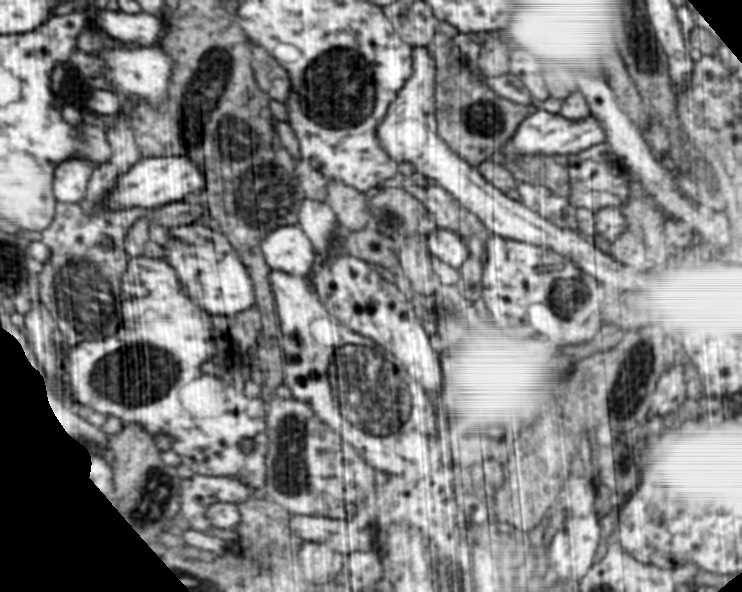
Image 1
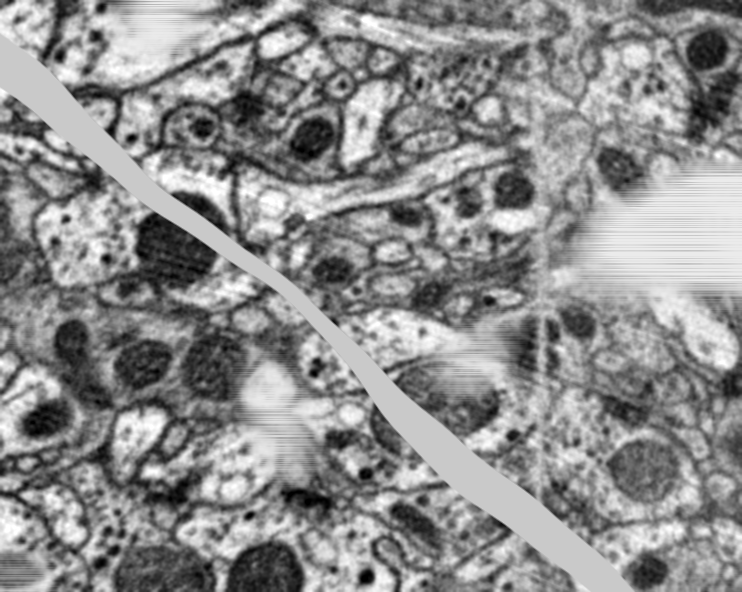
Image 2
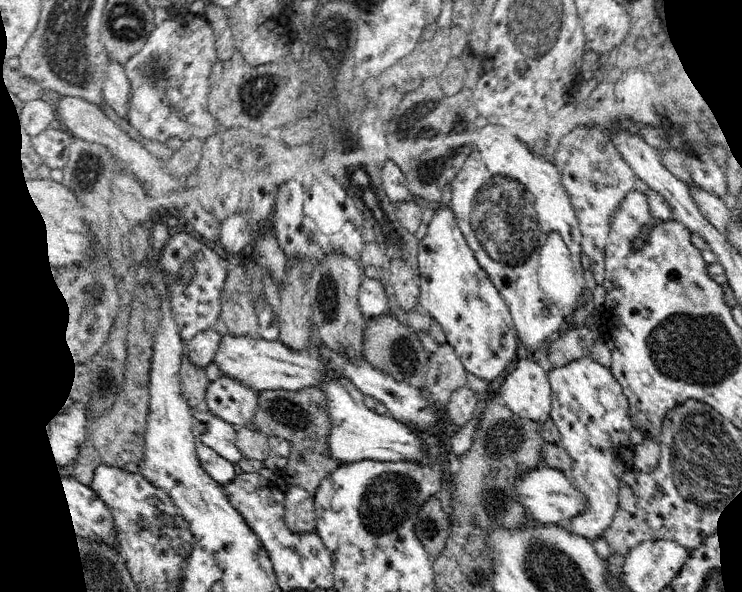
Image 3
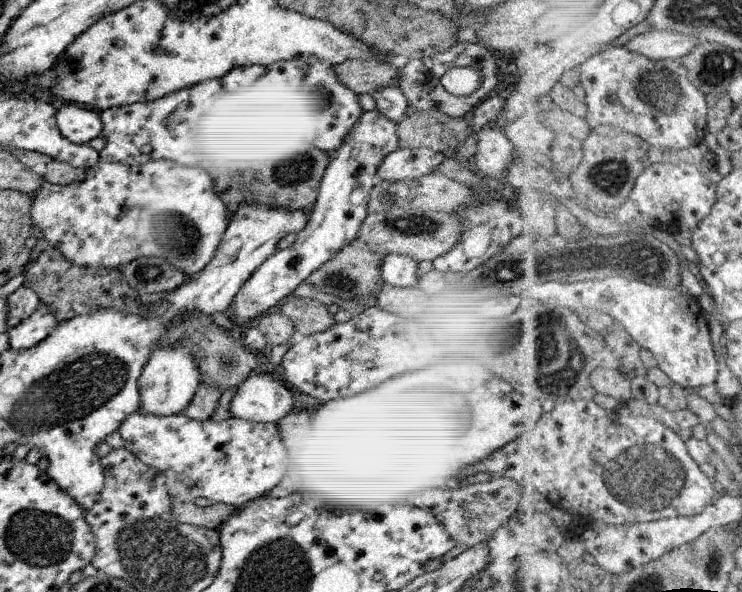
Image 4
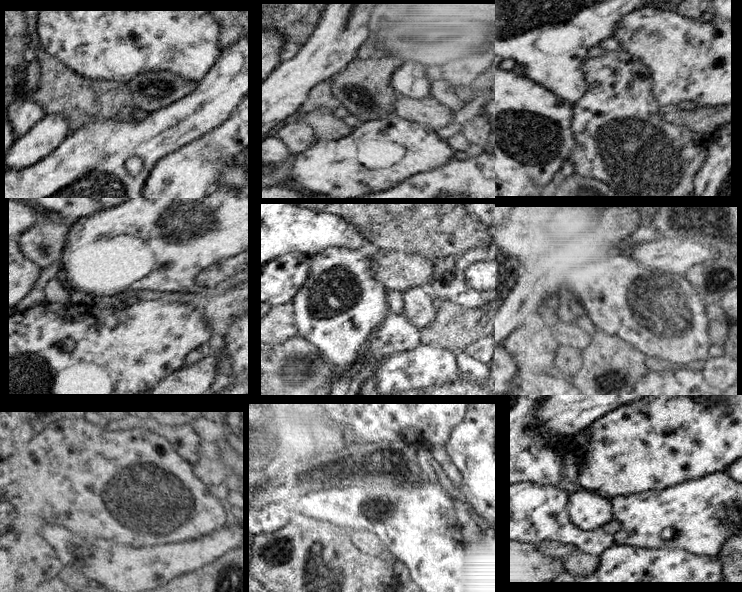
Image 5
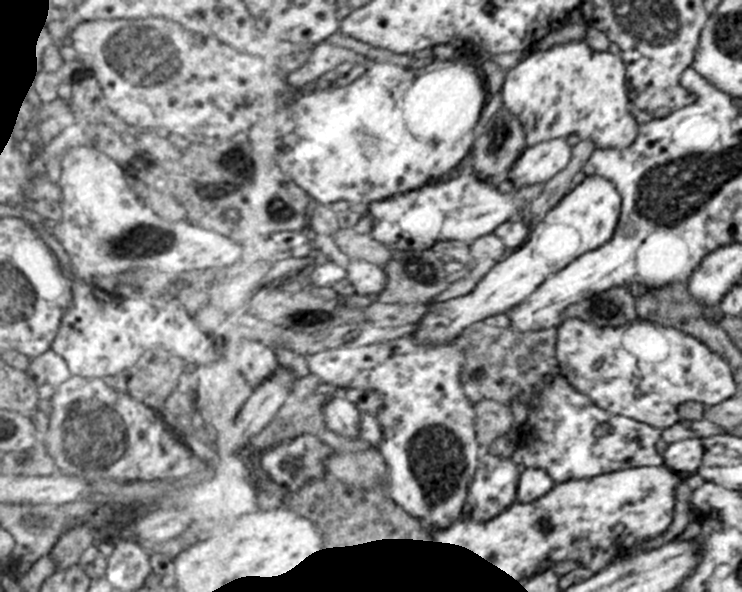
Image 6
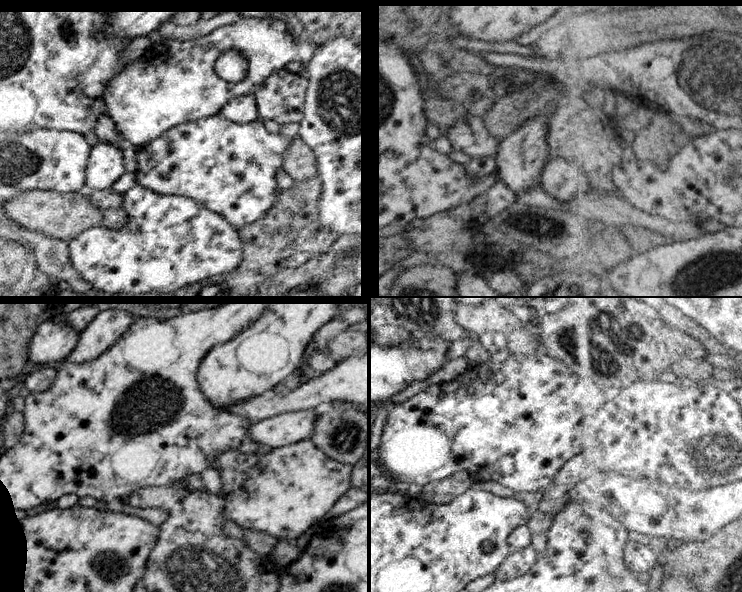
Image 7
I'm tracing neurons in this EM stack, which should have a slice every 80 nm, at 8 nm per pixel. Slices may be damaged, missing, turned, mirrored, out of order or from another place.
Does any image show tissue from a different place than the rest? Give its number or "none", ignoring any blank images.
none

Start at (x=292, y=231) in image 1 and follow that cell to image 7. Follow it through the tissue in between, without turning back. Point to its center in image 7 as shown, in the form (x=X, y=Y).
(x=285, y=429)

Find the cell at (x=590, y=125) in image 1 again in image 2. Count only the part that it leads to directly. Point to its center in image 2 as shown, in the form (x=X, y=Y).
(x=363, y=115)

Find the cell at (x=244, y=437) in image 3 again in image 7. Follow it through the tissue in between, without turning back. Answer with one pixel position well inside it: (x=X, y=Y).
(x=299, y=162)

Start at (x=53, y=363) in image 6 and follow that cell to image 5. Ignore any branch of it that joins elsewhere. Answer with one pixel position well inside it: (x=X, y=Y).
(x=723, y=372)

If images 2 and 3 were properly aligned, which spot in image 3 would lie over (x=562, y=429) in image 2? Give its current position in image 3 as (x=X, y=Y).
(x=516, y=110)

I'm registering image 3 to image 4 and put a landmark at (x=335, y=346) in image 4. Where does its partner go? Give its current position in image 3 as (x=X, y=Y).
(x=467, y=333)

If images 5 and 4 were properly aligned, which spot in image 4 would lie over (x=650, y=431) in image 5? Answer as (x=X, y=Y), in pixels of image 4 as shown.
(x=135, y=43)

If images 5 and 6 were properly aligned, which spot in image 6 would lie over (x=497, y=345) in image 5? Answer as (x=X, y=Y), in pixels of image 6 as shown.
(x=255, y=396)

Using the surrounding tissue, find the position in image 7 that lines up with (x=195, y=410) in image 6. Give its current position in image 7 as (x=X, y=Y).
(x=609, y=113)

